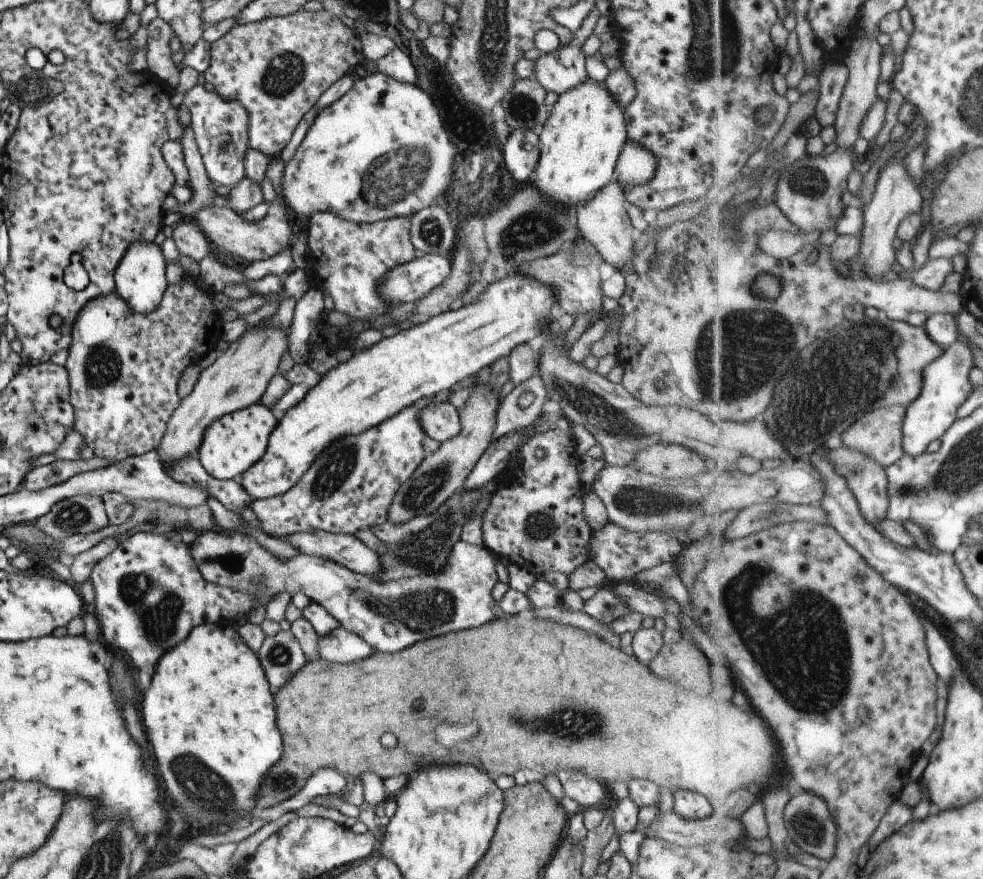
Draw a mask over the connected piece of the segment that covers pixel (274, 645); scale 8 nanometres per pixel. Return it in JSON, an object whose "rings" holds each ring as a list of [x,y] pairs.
{"rings":[[[279,630],[273,636],[264,636],[255,655],[273,692],[283,686],[307,661],[301,646],[289,630]]]}

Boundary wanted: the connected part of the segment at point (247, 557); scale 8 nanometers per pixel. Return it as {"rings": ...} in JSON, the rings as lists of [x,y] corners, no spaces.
{"rings":[[[131,500],[131,506],[133,510],[137,506],[137,526],[147,524],[173,532],[180,529],[197,532],[189,544],[189,556],[205,582],[237,592],[255,592],[255,596],[259,588],[274,595],[293,596],[301,592],[310,602],[322,606],[347,632],[357,634],[373,652],[397,652],[421,638],[478,627],[499,618],[494,613],[495,601],[491,598],[491,588],[498,581],[495,560],[483,546],[459,540],[453,544],[441,572],[375,582],[367,575],[349,572],[343,566],[317,556],[297,554],[289,560],[279,560],[261,548],[255,538],[236,528],[214,531],[212,527],[217,524],[205,503],[181,508],[161,500]]]}

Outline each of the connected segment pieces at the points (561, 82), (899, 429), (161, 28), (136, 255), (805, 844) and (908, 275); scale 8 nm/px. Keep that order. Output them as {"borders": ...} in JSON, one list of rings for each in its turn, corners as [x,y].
{"borders":[[[[593,6],[589,14],[581,20],[579,30],[575,30],[569,44],[559,45],[559,49],[555,48],[552,52],[540,53],[534,61],[532,79],[546,93],[553,92],[559,96],[587,80],[581,46],[587,37],[593,34],[593,27],[599,17],[599,12]]],[[[897,405],[883,406],[881,410],[873,410],[854,422],[847,432],[842,434],[842,442],[849,448],[859,448],[869,458],[873,458],[875,462],[883,464],[883,468],[887,468],[904,457],[903,437],[906,413],[906,407]]],[[[156,16],[147,26],[145,46],[146,68],[159,80],[166,80],[171,87],[177,86],[178,71],[171,60],[168,43],[173,31],[166,22]]],[[[133,242],[123,253],[113,273],[114,292],[137,314],[146,314],[155,310],[168,284],[165,280],[165,266],[160,246],[153,242]]],[[[811,790],[802,791],[791,798],[785,808],[785,824],[791,840],[801,851],[829,862],[837,854],[838,832],[837,823],[829,808],[828,802],[820,795],[813,794]]],[[[931,258],[927,259],[917,270],[903,270],[901,278],[910,279],[918,286],[939,292],[945,277],[952,272],[955,271],[953,270],[951,258]]]]}

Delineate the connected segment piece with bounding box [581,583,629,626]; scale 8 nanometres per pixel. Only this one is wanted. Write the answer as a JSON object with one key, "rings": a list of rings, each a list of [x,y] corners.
{"rings":[[[610,585],[598,587],[595,594],[583,602],[581,612],[602,625],[609,626],[627,614],[629,608],[621,596],[617,596]]]}

